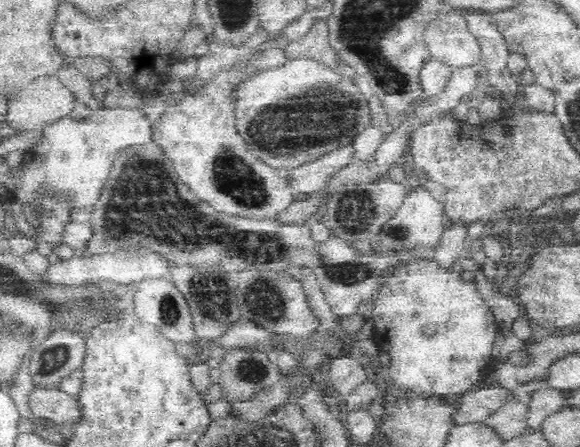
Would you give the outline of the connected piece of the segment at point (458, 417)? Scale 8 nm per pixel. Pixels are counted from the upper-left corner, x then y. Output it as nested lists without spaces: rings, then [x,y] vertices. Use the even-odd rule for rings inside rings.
[[[475,387],[460,395],[460,406],[452,414],[452,425],[466,425],[469,423],[483,423],[497,407],[504,406],[513,399],[510,391],[500,387]]]

